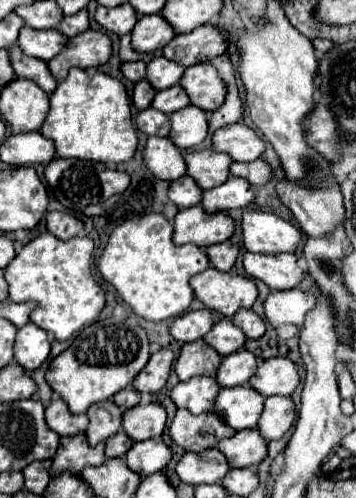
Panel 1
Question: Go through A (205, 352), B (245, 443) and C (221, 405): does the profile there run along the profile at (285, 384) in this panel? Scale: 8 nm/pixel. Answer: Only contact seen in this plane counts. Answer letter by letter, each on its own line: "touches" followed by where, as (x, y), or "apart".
A: apart
B: apart
C: touches (256, 390)

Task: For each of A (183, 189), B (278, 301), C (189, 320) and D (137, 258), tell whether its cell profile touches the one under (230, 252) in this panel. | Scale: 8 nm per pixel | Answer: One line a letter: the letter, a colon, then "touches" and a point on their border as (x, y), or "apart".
A: apart
B: apart
C: apart
D: touches (207, 256)

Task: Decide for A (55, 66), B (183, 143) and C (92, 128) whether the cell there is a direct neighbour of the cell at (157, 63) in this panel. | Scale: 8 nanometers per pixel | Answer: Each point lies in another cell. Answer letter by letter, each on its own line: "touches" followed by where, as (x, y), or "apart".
A: apart
B: apart
C: apart

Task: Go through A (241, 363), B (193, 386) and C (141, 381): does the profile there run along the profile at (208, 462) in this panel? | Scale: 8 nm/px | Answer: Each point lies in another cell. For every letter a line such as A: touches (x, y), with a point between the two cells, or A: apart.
A: apart
B: apart
C: apart

